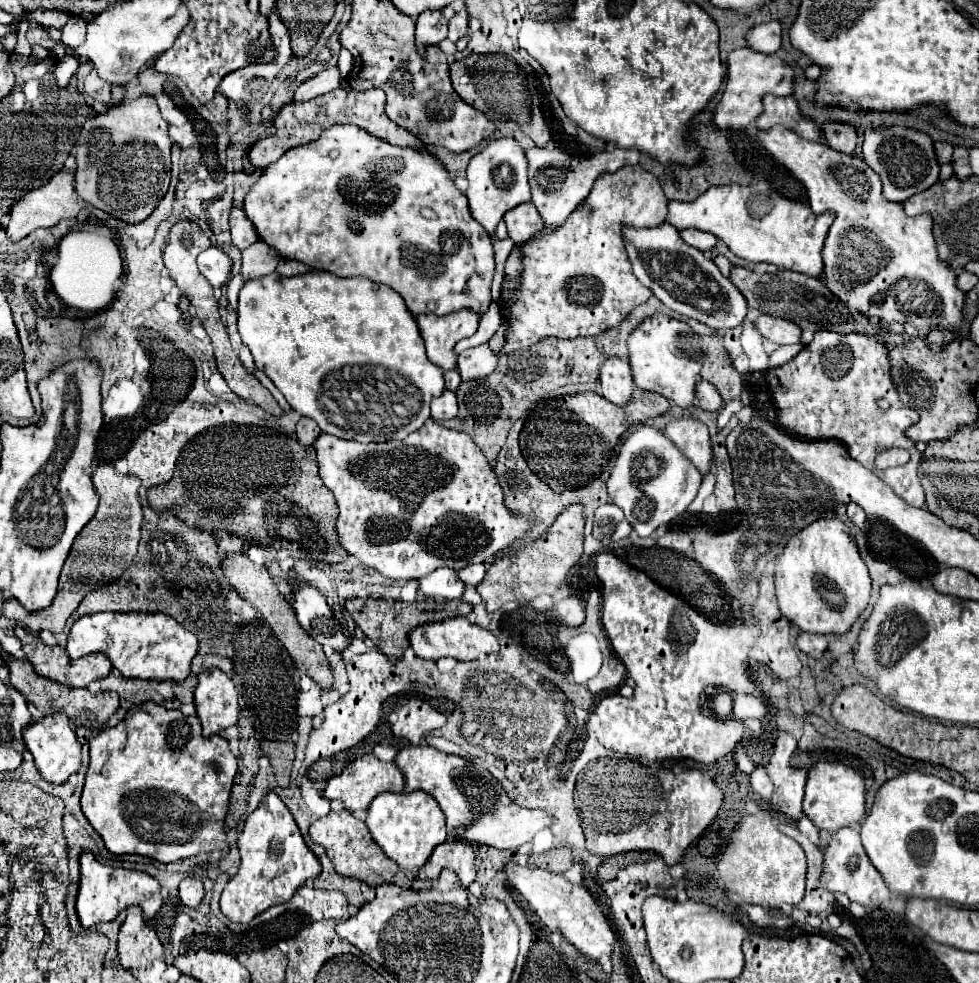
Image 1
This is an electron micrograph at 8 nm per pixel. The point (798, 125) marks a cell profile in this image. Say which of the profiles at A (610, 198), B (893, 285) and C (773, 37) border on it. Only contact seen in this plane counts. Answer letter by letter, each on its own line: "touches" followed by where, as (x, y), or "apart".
A: apart
B: touches (791, 131)
C: apart

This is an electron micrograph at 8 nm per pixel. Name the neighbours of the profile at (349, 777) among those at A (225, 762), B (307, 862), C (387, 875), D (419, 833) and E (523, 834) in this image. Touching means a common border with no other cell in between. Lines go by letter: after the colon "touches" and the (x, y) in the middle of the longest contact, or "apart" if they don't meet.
A: apart
B: apart
C: touches (348, 811)
D: touches (382, 793)
E: touches (401, 773)

